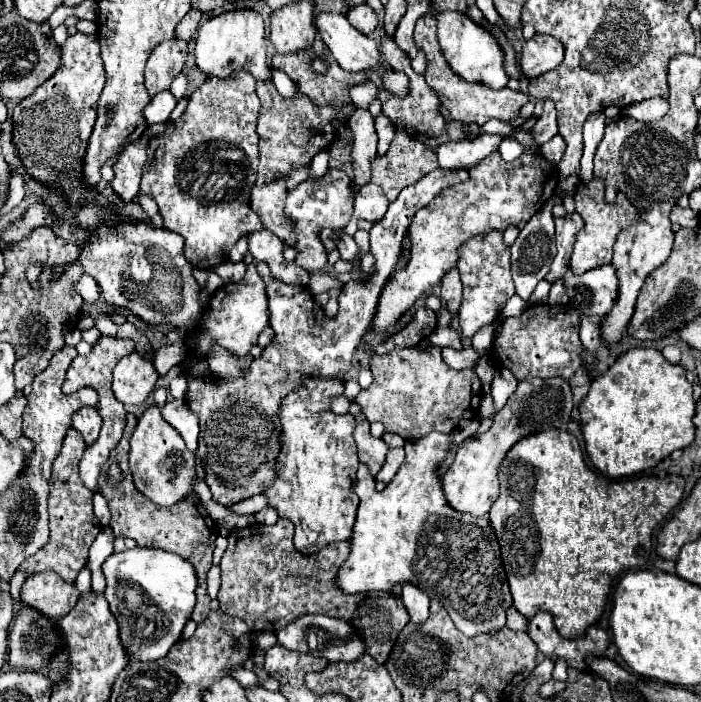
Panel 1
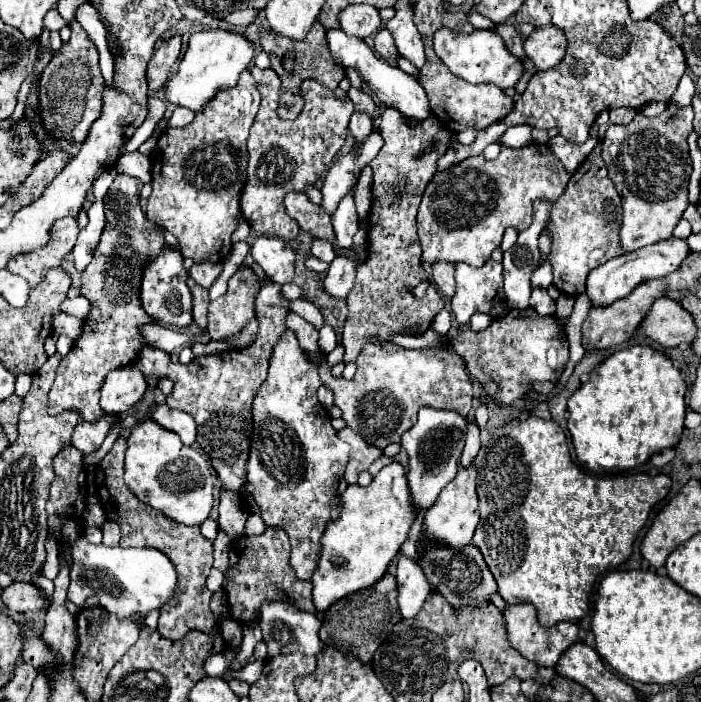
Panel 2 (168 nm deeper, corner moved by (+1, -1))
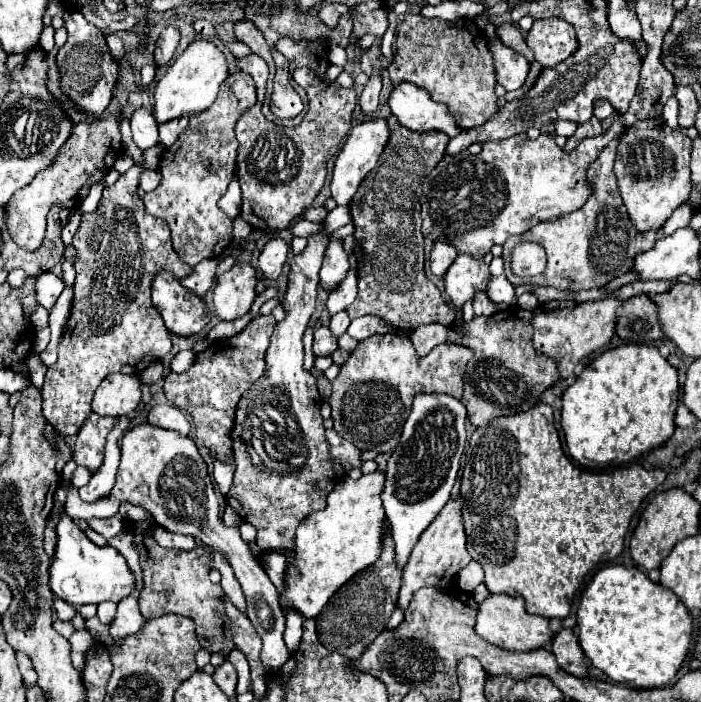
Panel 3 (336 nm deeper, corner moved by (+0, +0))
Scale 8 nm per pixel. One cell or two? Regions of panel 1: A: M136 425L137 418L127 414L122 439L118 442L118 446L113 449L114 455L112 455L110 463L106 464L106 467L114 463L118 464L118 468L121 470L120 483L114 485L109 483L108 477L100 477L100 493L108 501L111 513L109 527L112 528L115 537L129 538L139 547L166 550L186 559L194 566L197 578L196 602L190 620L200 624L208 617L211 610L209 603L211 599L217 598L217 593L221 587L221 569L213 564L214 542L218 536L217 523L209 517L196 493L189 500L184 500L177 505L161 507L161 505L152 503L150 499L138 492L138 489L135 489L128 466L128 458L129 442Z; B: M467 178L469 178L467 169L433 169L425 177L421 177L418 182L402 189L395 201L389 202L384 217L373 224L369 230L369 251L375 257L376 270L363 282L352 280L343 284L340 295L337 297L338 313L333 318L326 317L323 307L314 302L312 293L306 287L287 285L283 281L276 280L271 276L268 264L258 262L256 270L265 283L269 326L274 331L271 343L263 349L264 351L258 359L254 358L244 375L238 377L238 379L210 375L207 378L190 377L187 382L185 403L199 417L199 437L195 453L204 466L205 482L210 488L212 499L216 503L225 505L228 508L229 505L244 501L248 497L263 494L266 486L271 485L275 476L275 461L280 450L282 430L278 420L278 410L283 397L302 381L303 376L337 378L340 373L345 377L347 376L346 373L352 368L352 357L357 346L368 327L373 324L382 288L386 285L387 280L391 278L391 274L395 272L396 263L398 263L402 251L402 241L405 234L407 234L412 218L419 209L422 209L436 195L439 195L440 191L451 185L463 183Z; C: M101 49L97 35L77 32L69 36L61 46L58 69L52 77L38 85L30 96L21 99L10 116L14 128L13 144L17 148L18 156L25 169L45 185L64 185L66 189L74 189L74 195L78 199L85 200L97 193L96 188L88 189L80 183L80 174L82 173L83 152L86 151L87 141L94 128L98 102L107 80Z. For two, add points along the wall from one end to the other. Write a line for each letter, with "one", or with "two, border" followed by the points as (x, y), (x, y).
A: two, border (213, 564), (206, 574), (206, 591), (211, 598)
B: one
C: one

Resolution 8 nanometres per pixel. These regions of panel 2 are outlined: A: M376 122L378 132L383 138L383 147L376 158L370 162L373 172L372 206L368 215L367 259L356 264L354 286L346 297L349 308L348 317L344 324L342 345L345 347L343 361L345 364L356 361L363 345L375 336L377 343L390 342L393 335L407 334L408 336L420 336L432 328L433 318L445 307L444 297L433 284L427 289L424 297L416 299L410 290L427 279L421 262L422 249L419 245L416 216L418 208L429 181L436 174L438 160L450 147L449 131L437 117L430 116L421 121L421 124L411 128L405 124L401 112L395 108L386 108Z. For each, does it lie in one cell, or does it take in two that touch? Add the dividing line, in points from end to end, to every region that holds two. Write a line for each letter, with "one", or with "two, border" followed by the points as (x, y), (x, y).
A: one

